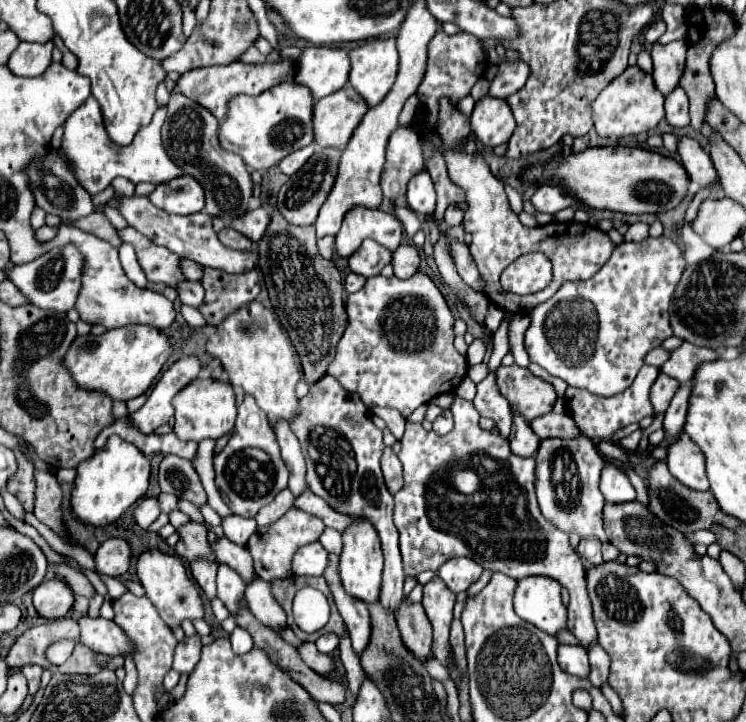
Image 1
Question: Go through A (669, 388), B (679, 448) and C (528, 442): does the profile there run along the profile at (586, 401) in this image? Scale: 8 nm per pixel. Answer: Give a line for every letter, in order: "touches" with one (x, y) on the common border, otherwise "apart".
A: touches (649, 394)
B: apart
C: apart

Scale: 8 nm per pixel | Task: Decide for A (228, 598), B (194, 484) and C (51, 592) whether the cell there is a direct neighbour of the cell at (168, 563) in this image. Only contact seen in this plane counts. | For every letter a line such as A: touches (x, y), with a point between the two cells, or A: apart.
A: apart
B: apart
C: apart

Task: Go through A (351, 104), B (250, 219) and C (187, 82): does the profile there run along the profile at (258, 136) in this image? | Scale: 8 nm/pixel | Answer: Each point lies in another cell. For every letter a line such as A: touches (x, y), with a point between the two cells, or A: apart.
A: touches (312, 122)
B: apart
C: touches (252, 95)

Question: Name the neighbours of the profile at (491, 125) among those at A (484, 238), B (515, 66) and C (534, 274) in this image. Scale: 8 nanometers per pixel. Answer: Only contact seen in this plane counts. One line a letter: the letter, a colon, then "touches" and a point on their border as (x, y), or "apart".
A: touches (470, 127)
B: touches (496, 97)
C: apart

